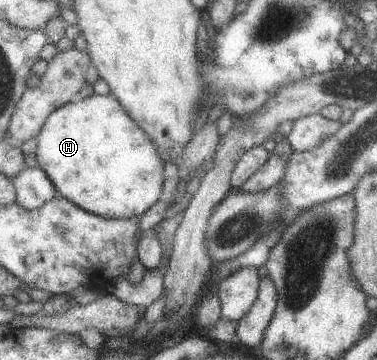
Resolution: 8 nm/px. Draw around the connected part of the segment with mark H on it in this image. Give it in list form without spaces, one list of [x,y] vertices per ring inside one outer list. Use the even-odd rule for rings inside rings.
[[[107,93],[75,98],[53,111],[36,134],[34,157],[56,194],[108,219],[139,217],[161,199],[163,164],[155,145]]]

